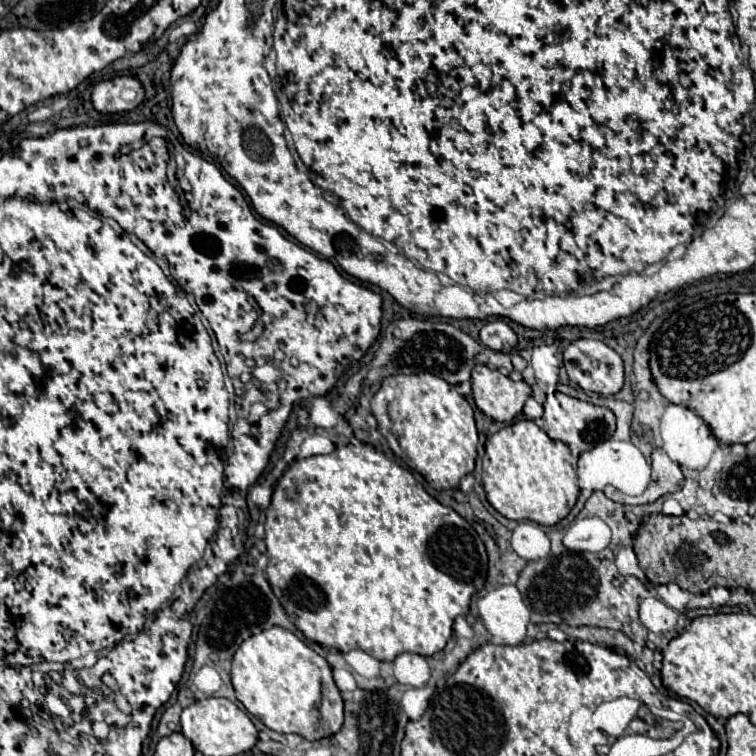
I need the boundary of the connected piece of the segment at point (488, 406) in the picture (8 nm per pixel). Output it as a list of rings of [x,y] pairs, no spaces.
[[[476,365],[472,369],[472,397],[476,407],[494,421],[510,423],[522,413],[532,389],[524,381],[512,381],[498,369]]]

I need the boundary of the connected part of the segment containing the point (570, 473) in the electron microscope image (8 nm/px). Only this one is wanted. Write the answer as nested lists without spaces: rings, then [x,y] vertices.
[[[520,419],[486,439],[486,462],[482,481],[488,503],[506,519],[556,525],[578,499],[576,459],[562,441],[550,439],[534,421]]]

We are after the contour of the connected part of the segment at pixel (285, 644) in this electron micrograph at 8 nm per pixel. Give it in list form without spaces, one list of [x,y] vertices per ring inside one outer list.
[[[270,627],[246,639],[238,647],[238,653],[234,653],[230,675],[232,675],[232,685],[236,689],[236,699],[248,709],[248,713],[252,713],[272,731],[296,733],[308,741],[318,741],[322,737],[330,737],[338,733],[338,729],[342,727],[344,701],[338,687],[334,685],[332,669],[328,661],[284,627]]]

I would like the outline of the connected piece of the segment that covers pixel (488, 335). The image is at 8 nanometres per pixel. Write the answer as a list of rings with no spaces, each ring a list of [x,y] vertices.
[[[496,318],[490,323],[486,323],[482,329],[480,329],[480,341],[494,349],[494,351],[502,351],[502,353],[508,353],[516,347],[516,333],[508,327],[506,320],[502,318]]]

